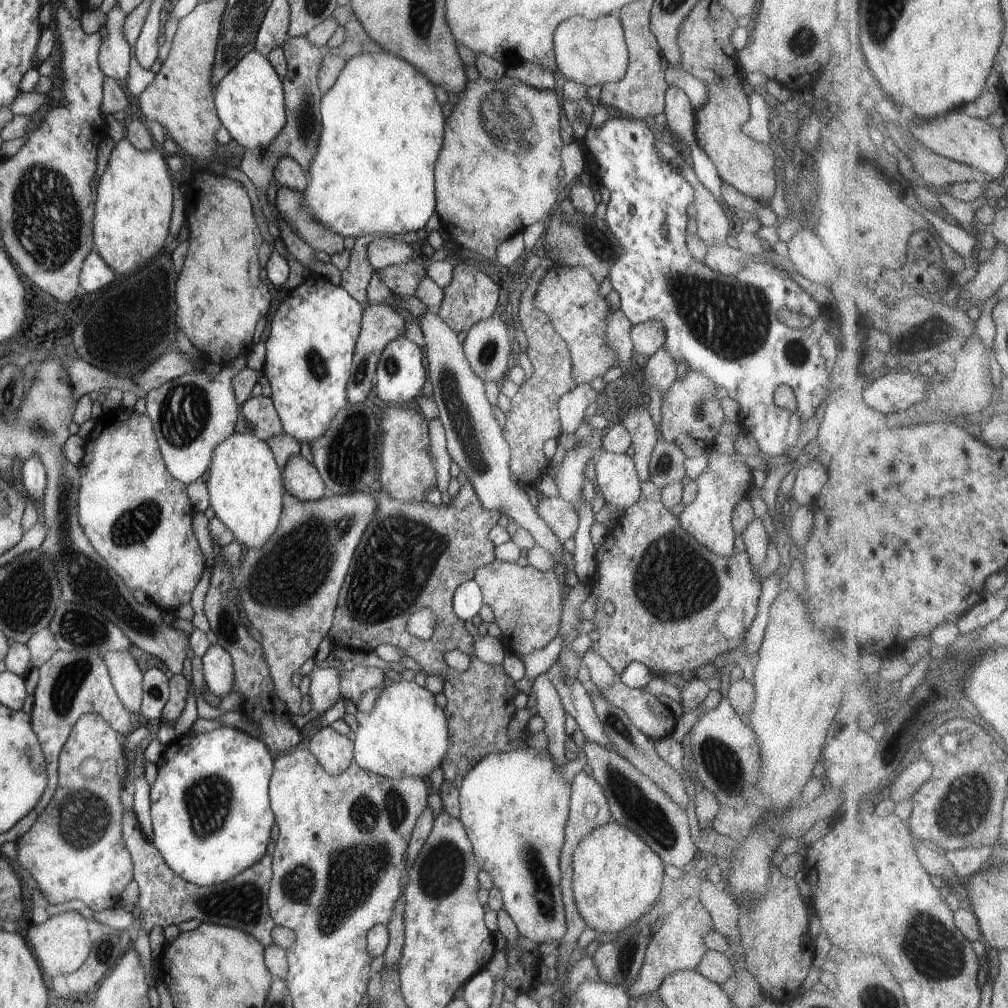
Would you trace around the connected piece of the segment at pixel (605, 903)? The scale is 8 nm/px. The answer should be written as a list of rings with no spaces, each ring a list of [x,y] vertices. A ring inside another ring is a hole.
[[[615,821],[589,831],[577,843],[571,853],[571,894],[574,903],[587,927],[597,933],[619,932],[646,914],[658,899],[658,895],[669,889],[663,873],[663,861],[632,830]]]

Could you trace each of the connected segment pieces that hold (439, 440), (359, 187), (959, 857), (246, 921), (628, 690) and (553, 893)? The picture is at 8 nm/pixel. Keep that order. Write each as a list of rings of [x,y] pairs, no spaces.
[[[438,417],[427,423],[428,451],[434,466],[436,488],[439,492],[447,490],[449,482],[449,463],[452,462],[446,449],[446,440],[441,420]]]
[[[387,51],[362,52],[361,54],[349,57],[339,71],[335,82],[329,90],[322,93],[320,100],[320,121],[321,132],[318,138],[318,145],[314,157],[309,163],[307,172],[307,184],[302,190],[302,207],[310,212],[320,225],[334,233],[340,234],[342,238],[357,237],[371,233],[379,234],[405,234],[415,232],[424,228],[427,219],[434,213],[436,200],[434,197],[434,164],[438,152],[441,150],[441,141],[444,131],[444,118],[441,107],[433,93],[433,83],[427,80],[413,65],[405,62],[402,58]]]
[[[971,847],[966,849],[952,850],[944,852],[944,855],[949,859],[953,868],[958,874],[958,878],[969,878],[977,872],[983,870],[983,866],[987,864],[987,860],[993,856],[993,847]]]
[[[133,812],[122,814],[123,846],[129,851],[133,870],[132,880],[137,882],[139,896],[135,903],[137,915],[143,917],[145,928],[152,926],[178,926],[181,922],[197,918],[201,923],[235,927],[260,942],[264,947],[272,943],[271,929],[275,926],[268,909],[268,888],[272,877],[272,858],[263,855],[243,872],[219,884],[198,887],[177,876],[166,864],[161,853],[146,840],[146,836]]]
[[[615,680],[613,686],[598,689],[604,701],[621,709],[630,722],[650,739],[660,739],[671,734],[676,716],[657,697],[643,689],[634,689]]]
[[[525,746],[485,755],[467,771],[459,784],[460,813],[457,819],[472,844],[476,863],[492,877],[492,884],[501,893],[502,909],[514,922],[519,936],[536,945],[553,939],[558,941],[565,932],[558,858],[565,840],[564,826],[568,817],[570,784],[585,764],[586,758],[579,752],[575,760],[558,767],[549,756],[547,748],[535,750]]]

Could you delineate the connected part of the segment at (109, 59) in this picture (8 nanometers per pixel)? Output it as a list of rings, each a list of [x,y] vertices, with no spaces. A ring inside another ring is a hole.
[[[117,4],[106,13],[107,22],[104,25],[107,37],[102,39],[97,53],[99,70],[105,77],[123,80],[127,76],[129,59],[129,45],[122,33],[125,13]]]

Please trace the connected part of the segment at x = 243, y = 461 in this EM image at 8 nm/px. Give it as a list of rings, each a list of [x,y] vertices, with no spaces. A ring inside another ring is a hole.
[[[249,430],[244,431],[244,434],[231,433],[225,440],[214,446],[204,483],[207,487],[209,506],[214,510],[214,516],[231,530],[234,540],[243,548],[260,547],[273,534],[280,517],[282,494],[285,490],[282,472],[280,468],[277,468],[273,453],[265,441],[258,439]]]

